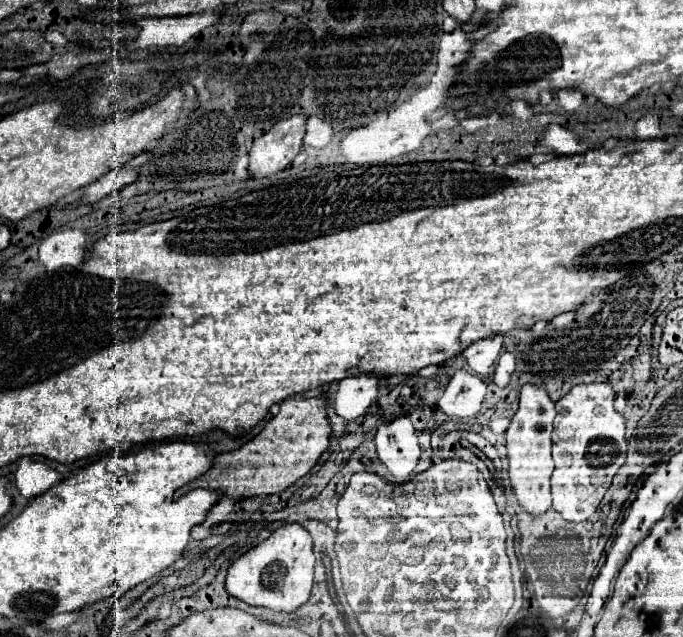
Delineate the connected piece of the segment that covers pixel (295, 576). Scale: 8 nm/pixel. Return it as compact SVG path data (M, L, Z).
M286 524L270 534L262 544L240 556L226 576L226 590L230 596L250 604L264 606L276 612L294 612L308 602L314 578L312 536L300 524Z

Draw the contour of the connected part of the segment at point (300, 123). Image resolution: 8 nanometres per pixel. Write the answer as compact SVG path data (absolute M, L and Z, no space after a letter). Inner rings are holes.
M294 114L292 118L276 122L264 136L256 138L248 152L250 176L264 178L288 168L300 152L304 126L306 118L302 114Z

